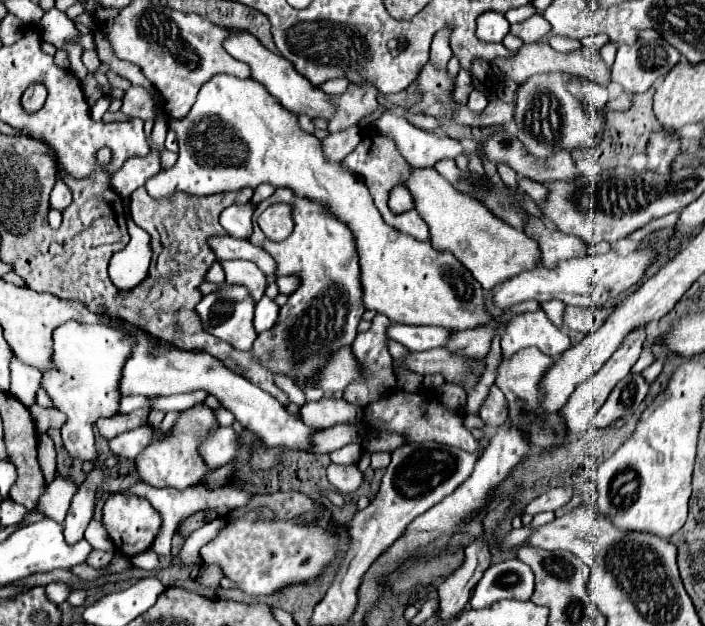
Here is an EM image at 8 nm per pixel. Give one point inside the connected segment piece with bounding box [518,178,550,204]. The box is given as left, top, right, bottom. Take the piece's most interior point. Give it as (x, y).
(537, 192)

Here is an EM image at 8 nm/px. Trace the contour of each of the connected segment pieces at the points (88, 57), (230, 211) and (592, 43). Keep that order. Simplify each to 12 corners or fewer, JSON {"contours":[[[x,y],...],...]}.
{"contours":[[[84,50],[82,62],[89,72],[102,63],[96,50]],[[252,202],[230,206],[220,224],[234,238],[250,238]],[[594,34],[580,40],[583,47],[600,50],[610,44],[606,34]]]}

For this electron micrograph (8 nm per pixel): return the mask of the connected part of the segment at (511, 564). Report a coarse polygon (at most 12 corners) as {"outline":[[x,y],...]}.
{"outline":[[522,560],[492,564],[470,598],[496,600],[530,600],[534,574]]}

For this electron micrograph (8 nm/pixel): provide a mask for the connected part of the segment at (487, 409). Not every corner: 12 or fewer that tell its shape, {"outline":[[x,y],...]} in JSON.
{"outline":[[496,384],[478,410],[486,426],[502,426],[508,404]]}

